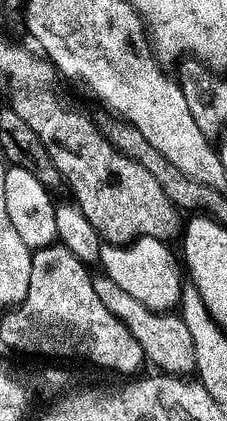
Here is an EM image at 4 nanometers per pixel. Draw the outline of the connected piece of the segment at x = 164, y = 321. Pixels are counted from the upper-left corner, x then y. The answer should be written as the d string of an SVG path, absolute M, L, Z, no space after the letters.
M105 274L95 277L94 290L98 290L98 298L102 298L106 310L110 310L110 314L114 314L114 318L118 318L118 322L122 322L122 326L126 326L126 330L130 330L130 334L134 334L138 346L142 346L145 361L151 367L152 364L156 367L153 369L181 378L191 377L197 371L193 335L190 334L180 315L148 309L142 302L138 302L137 299L126 294Z

